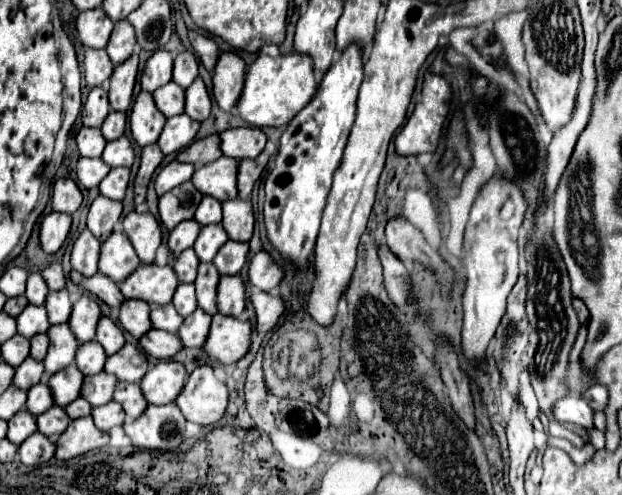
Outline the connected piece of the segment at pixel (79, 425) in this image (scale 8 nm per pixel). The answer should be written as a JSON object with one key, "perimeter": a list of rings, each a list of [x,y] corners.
{"perimeter":[[[91,416],[77,418],[77,420],[71,420],[67,430],[57,438],[57,442],[55,442],[55,446],[57,446],[55,458],[69,460],[69,458],[81,456],[85,452],[103,448],[107,444],[109,444],[109,434],[99,430],[93,424]]]}

